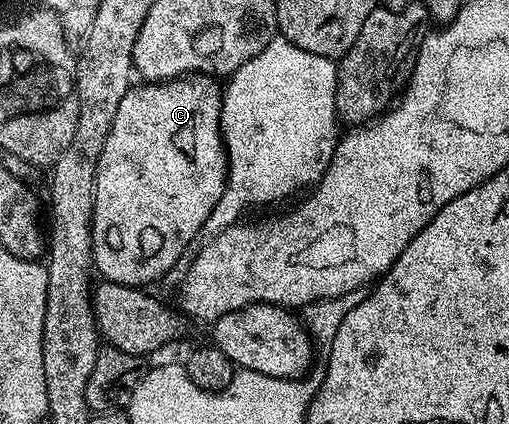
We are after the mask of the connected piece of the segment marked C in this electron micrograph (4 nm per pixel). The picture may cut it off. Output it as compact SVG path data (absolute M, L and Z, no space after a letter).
M192 74L186 78L177 80L169 80L166 82L143 82L138 86L133 86L125 94L125 98L121 98L121 106L117 106L117 118L113 118L113 126L109 130L109 138L105 138L105 150L101 150L101 162L97 162L97 178L95 179L95 205L93 206L93 222L91 223L91 255L93 257L94 267L97 269L104 281L113 284L124 284L130 288L143 288L151 284L154 280L159 280L179 259L183 256L183 251L190 246L195 240L195 235L203 232L205 222L209 218L209 214L213 214L213 206L217 206L217 202L221 198L221 194L227 185L227 149L223 147L223 133L219 130L219 115L221 114L221 106L223 105L223 94L220 85L215 85L216 81L206 74Z

